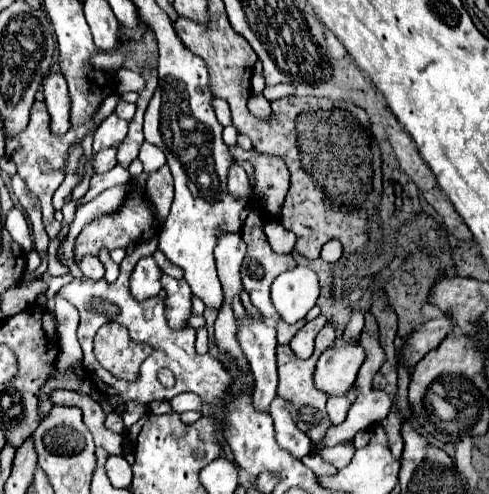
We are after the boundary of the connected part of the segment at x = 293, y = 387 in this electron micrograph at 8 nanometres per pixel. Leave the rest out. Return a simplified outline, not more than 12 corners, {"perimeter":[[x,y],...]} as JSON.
{"perimeter":[[326,324],[308,360],[276,348],[278,396],[296,426],[320,442],[330,428],[326,396],[314,388],[314,366],[334,346]]}

